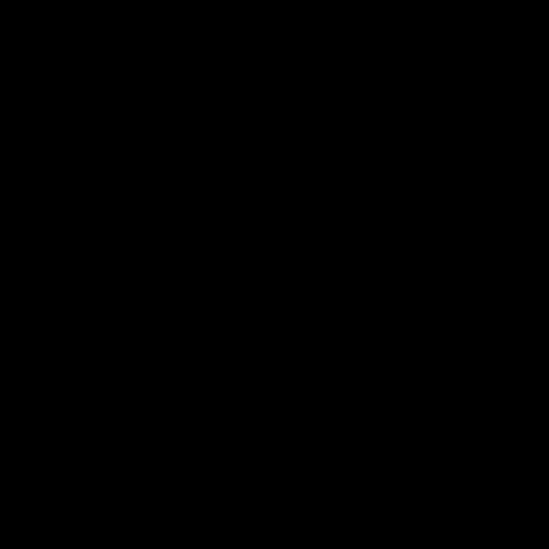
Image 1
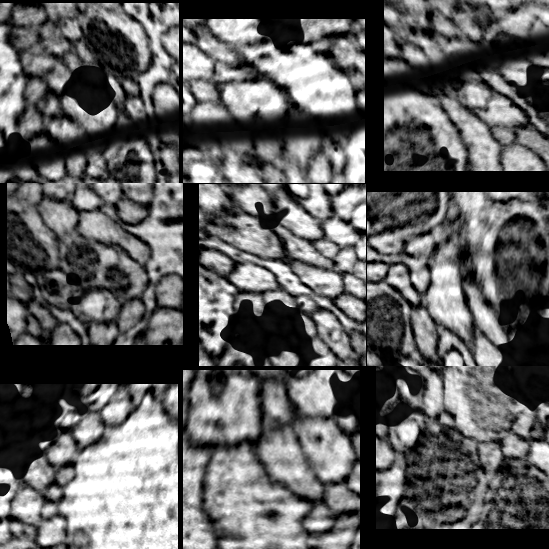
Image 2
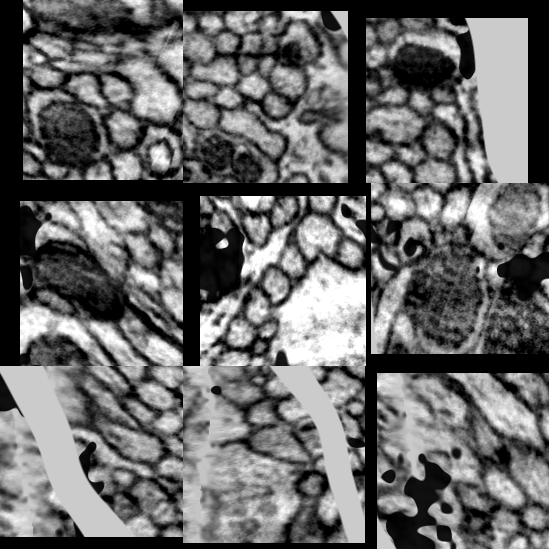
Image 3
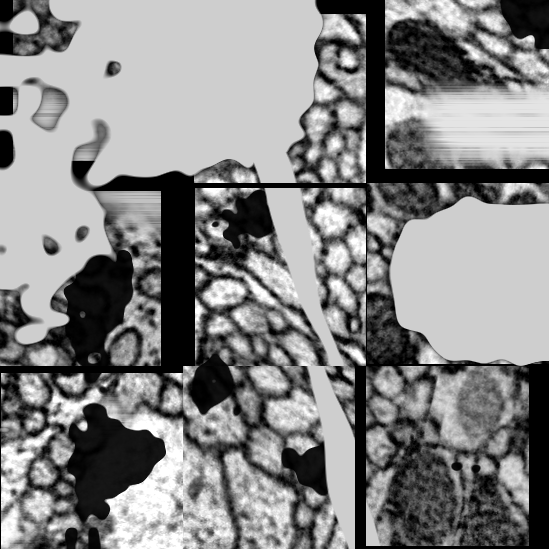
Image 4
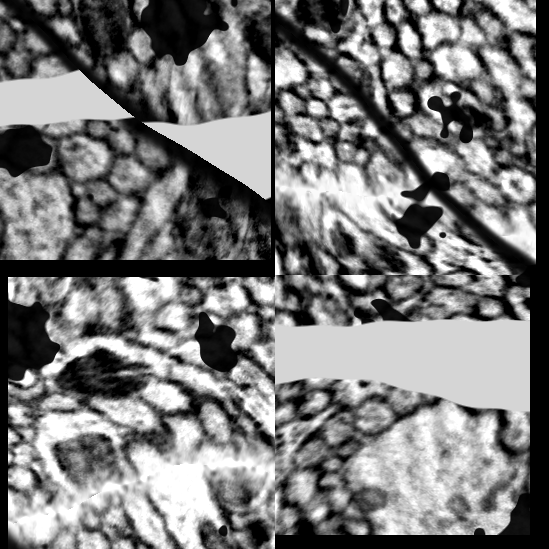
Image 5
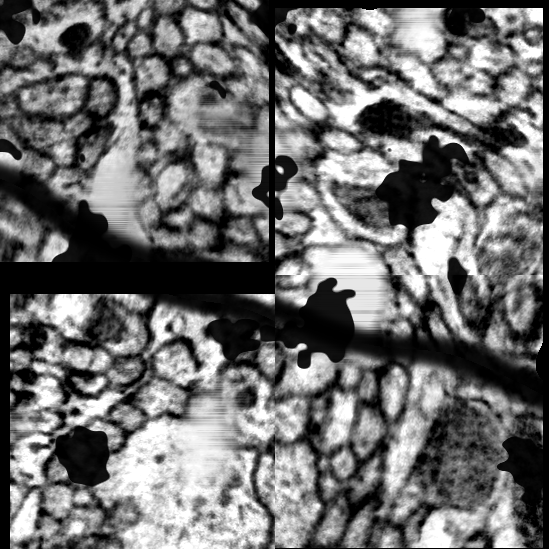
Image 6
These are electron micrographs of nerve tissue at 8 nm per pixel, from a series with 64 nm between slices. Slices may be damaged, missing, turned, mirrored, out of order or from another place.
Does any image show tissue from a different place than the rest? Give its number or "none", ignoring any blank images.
none

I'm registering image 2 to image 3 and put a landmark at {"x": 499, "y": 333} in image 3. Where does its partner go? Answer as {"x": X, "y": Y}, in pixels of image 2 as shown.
{"x": 504, "y": 504}

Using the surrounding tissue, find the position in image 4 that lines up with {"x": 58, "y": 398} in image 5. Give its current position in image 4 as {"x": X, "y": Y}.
{"x": 390, "y": 63}

